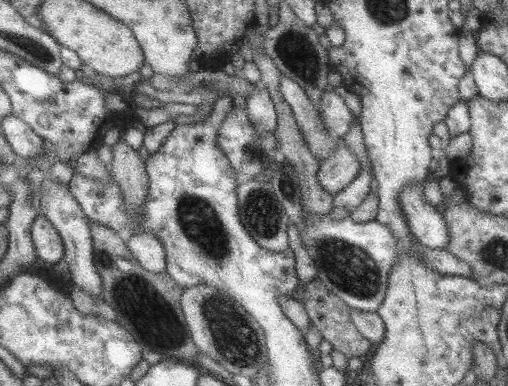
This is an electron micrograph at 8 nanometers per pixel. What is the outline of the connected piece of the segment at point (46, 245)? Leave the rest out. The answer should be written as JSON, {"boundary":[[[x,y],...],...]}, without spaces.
{"boundary":[[[38,214],[38,218],[34,220],[31,236],[40,261],[55,265],[64,258],[65,249],[62,238],[44,215]]]}

